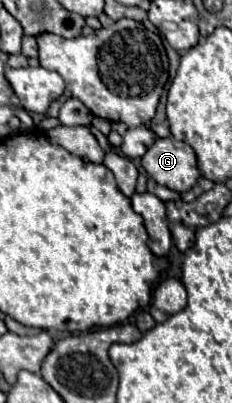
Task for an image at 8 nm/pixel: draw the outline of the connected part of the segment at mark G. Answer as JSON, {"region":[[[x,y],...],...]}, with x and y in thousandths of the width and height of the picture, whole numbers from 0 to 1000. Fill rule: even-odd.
{"region":[[[677,342],[608,392],[634,432],[694,462],[772,481],[823,471],[866,442],[832,367],[754,342]]]}

